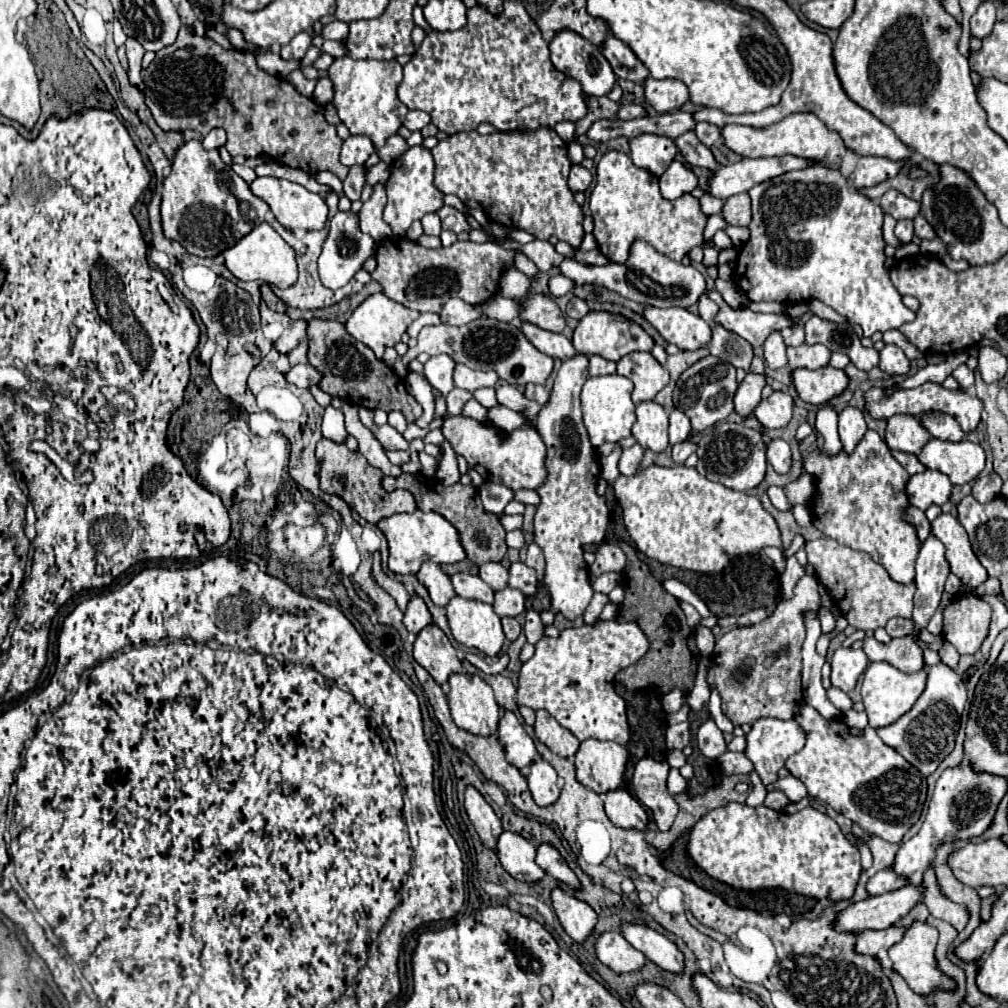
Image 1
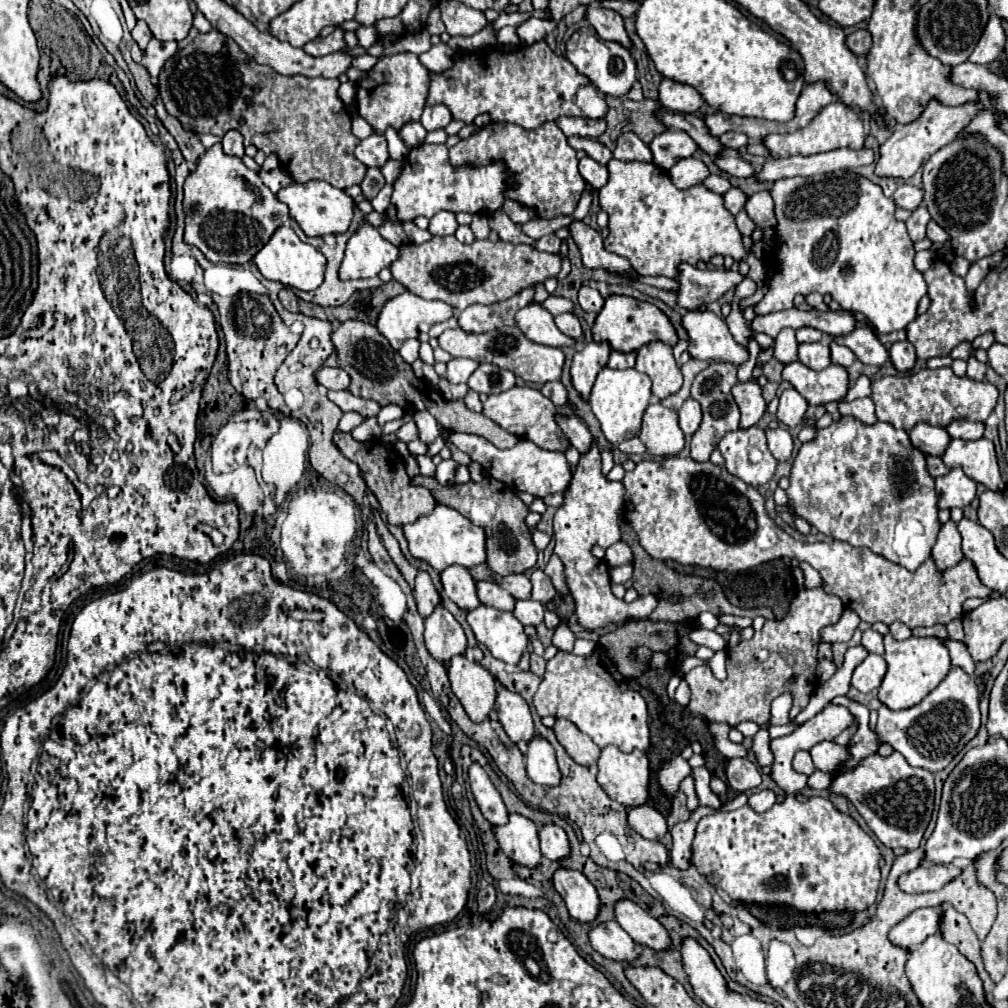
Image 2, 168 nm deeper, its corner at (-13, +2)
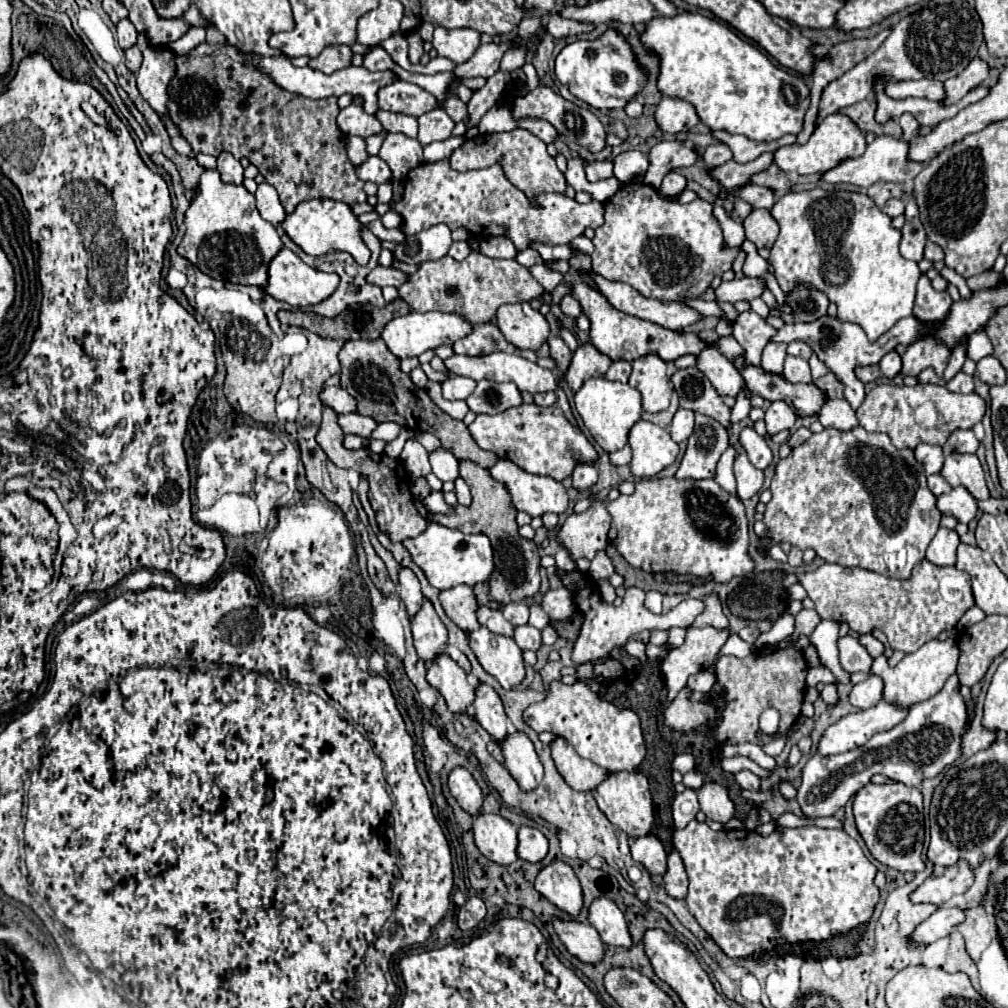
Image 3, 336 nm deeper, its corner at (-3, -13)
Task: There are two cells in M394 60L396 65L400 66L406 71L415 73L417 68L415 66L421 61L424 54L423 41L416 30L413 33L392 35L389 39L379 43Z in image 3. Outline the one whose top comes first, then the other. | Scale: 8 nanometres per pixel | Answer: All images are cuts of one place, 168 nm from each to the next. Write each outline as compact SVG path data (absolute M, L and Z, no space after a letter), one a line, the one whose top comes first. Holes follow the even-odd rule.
M415 30L413 33L407 35L407 42L409 45L408 60L416 66L421 61L421 57L425 52L424 49L422 49L422 38L420 38L420 35L418 35L418 32Z
M405 34L392 35L389 39L379 43L379 46L392 57L396 65L400 66L402 69L406 69L408 72L416 72L417 68L408 60L409 45Z

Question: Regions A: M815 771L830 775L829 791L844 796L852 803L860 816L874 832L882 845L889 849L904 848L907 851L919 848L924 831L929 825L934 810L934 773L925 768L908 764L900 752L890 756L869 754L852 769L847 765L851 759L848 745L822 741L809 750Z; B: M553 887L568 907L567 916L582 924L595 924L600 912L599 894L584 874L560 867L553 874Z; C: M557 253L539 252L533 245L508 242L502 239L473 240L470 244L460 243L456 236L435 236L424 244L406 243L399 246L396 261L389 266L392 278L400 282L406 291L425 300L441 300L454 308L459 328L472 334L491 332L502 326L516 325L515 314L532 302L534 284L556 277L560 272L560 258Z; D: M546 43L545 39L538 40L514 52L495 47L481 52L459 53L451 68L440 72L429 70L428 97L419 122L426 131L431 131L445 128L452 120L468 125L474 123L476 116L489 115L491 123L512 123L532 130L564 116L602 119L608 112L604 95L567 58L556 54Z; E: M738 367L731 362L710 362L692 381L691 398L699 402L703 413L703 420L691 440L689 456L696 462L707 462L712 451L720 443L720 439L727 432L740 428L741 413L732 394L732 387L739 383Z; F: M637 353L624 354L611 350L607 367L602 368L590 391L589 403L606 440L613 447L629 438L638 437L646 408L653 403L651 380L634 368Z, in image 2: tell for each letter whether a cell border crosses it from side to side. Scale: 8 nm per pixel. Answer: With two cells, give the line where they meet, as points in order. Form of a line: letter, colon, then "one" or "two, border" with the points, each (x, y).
A: one
B: one
C: two, border (532, 287), (525, 287), (501, 301), (488, 304), (468, 304), (457, 314)
D: two, border (425, 106), (441, 103), (447, 107), (453, 119)
E: one
F: two, border (607, 367), (613, 369), (633, 368)

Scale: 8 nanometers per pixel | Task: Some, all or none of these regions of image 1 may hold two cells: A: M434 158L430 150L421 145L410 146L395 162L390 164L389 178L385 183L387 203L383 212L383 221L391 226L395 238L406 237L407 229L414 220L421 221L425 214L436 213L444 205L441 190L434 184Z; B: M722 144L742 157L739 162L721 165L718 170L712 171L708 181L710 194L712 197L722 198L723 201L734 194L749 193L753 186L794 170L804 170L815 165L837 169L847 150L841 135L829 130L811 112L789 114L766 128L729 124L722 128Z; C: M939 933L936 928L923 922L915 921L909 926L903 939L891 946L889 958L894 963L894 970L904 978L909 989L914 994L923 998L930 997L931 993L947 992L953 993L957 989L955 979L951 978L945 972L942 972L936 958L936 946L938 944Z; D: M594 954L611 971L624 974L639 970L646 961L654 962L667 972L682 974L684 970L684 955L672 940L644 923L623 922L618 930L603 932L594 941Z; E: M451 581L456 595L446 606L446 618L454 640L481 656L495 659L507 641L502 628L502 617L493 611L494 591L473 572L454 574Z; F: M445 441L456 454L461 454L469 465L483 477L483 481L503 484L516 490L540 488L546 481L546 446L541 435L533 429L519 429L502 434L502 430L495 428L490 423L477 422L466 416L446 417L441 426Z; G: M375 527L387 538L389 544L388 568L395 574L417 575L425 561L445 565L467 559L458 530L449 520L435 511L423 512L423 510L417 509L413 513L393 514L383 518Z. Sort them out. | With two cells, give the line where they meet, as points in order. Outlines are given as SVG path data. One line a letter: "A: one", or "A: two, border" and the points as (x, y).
A: one
B: two, border (742, 157), (769, 157), (791, 154), (813, 158), (818, 164)
C: one
D: two, border (618, 930), (644, 955), (646, 960)
E: two, border (456, 595), (468, 599), (476, 599), (491, 605)
F: one
G: one

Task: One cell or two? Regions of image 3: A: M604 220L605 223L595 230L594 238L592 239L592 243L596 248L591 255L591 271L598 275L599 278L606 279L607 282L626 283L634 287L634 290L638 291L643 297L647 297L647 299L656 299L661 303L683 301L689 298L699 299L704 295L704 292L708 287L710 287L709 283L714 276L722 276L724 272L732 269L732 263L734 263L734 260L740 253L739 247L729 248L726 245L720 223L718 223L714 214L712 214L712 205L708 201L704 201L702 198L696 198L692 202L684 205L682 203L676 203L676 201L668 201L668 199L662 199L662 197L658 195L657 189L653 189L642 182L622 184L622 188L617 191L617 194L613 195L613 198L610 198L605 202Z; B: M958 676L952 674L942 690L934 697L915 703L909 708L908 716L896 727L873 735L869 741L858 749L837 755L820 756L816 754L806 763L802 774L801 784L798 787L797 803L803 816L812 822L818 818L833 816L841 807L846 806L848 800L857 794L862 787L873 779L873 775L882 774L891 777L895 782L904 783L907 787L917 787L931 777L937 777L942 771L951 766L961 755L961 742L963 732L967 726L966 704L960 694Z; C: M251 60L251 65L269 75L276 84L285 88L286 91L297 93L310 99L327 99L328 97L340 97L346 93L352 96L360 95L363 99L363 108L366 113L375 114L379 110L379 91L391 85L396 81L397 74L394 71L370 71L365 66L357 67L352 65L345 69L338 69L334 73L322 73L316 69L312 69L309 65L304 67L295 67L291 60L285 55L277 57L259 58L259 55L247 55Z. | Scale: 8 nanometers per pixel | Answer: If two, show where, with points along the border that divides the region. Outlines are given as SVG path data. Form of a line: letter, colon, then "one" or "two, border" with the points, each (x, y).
A: one
B: one
C: one

